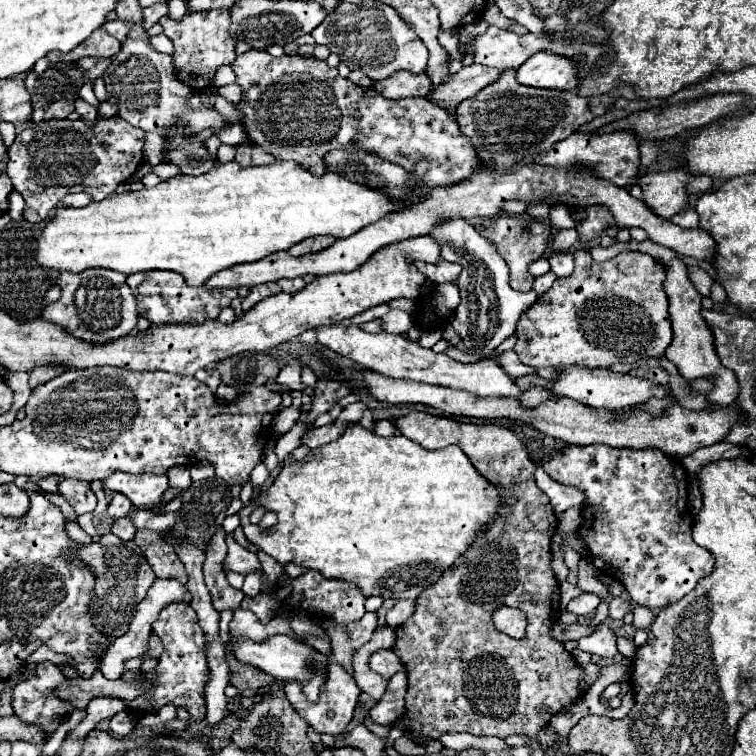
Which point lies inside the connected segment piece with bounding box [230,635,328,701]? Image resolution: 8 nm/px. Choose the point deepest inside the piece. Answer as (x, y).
(287, 659)

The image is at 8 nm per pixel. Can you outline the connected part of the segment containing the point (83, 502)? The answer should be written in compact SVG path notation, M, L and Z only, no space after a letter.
M66 479L66 481L62 481L58 485L58 493L74 507L74 511L78 515L96 509L96 495L90 489L90 483L86 483L86 481L70 481L70 479Z

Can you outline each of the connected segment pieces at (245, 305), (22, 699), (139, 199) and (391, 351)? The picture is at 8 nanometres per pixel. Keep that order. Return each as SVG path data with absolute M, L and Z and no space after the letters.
M272 283L272 285L254 285L254 287L250 287L250 293L242 299L242 309L244 309L244 313L250 311L258 301L262 301L262 299L266 299L266 297L270 297L270 295L276 295L276 293L280 293L280 285L278 285L278 283Z
M40 663L36 667L34 675L30 675L26 681L22 681L14 687L14 691L12 691L14 713L22 721L28 721L28 725L40 725L40 729L44 729L44 733L48 733L48 737L50 737L72 711L72 703L60 699L56 693L56 687L62 685L64 681L66 679L62 675L52 675L52 663Z
M236 161L230 163L216 163L214 169L210 169L204 175L176 175L168 181L158 183L156 187L146 187L142 191L128 191L128 193L116 193L112 197L106 197L104 201L92 201L90 205L82 207L82 209L74 209L74 207L60 207L56 211L56 215L48 221L48 225L44 227L44 233L38 241L38 263L46 269L56 269L56 271L84 271L88 267L106 267L106 269L114 269L120 271L124 275L136 273L136 271L150 271L150 269L168 269L168 271L176 271L180 275L184 275L186 283L192 287L200 287L204 285L214 273L222 271L222 269L230 269L232 265L238 263L250 263L250 261L258 261L274 251L282 251L282 249L290 249L294 243L312 237L312 235L334 235L334 237L348 237L352 233L356 233L358 229L376 223L380 217L392 213L398 209L398 205L404 205L402 201L398 203L398 199L386 195L382 189L372 189L364 183L356 183L356 181L348 181L344 175L340 175L336 169L332 169L330 165L324 165L324 173L316 175L310 169L304 169L304 165L296 165L296 161L274 161L268 165L256 165L256 167L242 167Z
M330 325L330 327L316 329L316 337L322 345L336 351L338 355L348 357L366 369L376 369L376 373L384 373L386 377L396 377L404 381L420 381L420 383L448 387L448 389L464 389L476 397L512 397L524 409L536 409L538 405L554 397L554 393L544 387L528 387L526 391L520 391L518 385L512 381L512 377L504 373L504 369L494 359L482 359L478 363L466 365L466 363L454 361L446 353L434 353L432 349L424 349L414 341L406 341L400 335L390 335L390 333L374 335L374 333L362 331L358 325L350 325L350 327Z

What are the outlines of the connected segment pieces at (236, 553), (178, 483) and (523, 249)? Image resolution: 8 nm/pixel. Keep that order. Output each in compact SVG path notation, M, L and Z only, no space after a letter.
M232 533L226 537L226 541L228 541L228 555L226 555L224 565L222 565L226 571L234 571L234 573L241 575L246 575L246 573L250 573L250 571L258 571L260 561L258 561L258 557L256 557L254 551L242 547L242 545L234 539Z
M172 467L168 469L168 479L170 479L170 485L174 487L180 487L180 489L186 489L186 485L192 485L192 479L190 479L190 471L186 467Z
M530 215L520 217L492 217L492 219L478 219L474 229L483 237L496 244L502 253L502 259L510 267L510 287L516 291L530 291L534 277L528 273L528 265L536 261L548 247L552 227L548 223L536 221Z

